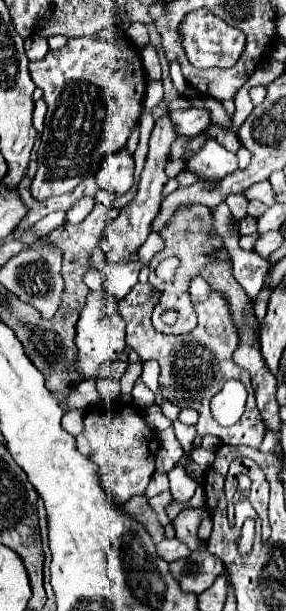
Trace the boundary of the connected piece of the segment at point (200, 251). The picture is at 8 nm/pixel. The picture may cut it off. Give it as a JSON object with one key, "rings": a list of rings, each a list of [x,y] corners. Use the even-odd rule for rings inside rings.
{"rings":[[[187,207],[187,211],[179,211],[179,219],[175,219],[175,223],[171,227],[167,227],[167,231],[161,231],[163,239],[165,239],[165,249],[155,255],[155,259],[151,261],[149,265],[149,283],[159,287],[163,297],[161,297],[161,303],[155,307],[153,311],[153,327],[161,333],[167,333],[167,335],[185,335],[187,331],[191,331],[195,327],[195,311],[193,309],[187,309],[187,301],[189,301],[189,283],[191,279],[199,277],[201,271],[211,265],[213,261],[213,253],[217,251],[223,251],[225,245],[223,245],[223,237],[215,231],[213,227],[215,219],[213,219],[213,213],[208,207]],[[167,257],[179,257],[181,259],[181,267],[179,271],[175,273],[175,283],[159,283],[157,275],[155,275],[155,269],[157,265],[167,259]],[[167,309],[177,309],[179,311],[179,319],[177,323],[171,327],[171,325],[165,325],[161,323],[161,313],[167,311]],[[189,311],[193,311],[193,315],[189,315]]]}

